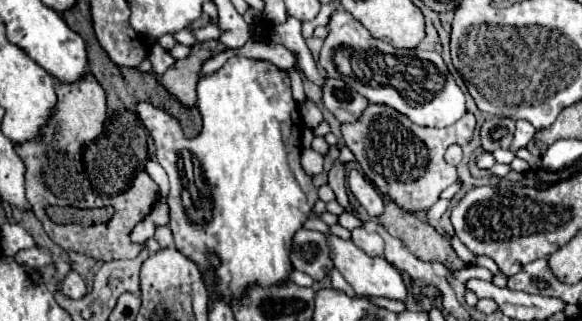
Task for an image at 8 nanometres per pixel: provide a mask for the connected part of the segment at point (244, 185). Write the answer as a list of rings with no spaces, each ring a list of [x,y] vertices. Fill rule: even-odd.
[[[231,57],[221,69],[199,79],[197,109],[203,117],[203,129],[193,139],[185,139],[178,121],[163,109],[139,103],[137,115],[155,141],[157,161],[169,175],[171,189],[167,203],[175,247],[203,269],[211,297],[221,295],[229,301],[245,285],[259,283],[261,287],[269,287],[287,279],[291,271],[291,237],[311,217],[317,189],[301,167],[303,119],[291,97],[287,71],[265,59]],[[183,149],[189,149],[203,163],[209,185],[203,215],[191,215],[181,201],[183,185],[177,171],[177,157]],[[209,249],[221,257],[217,271],[209,271],[205,257]],[[213,277],[219,277],[217,287],[211,285]]]

